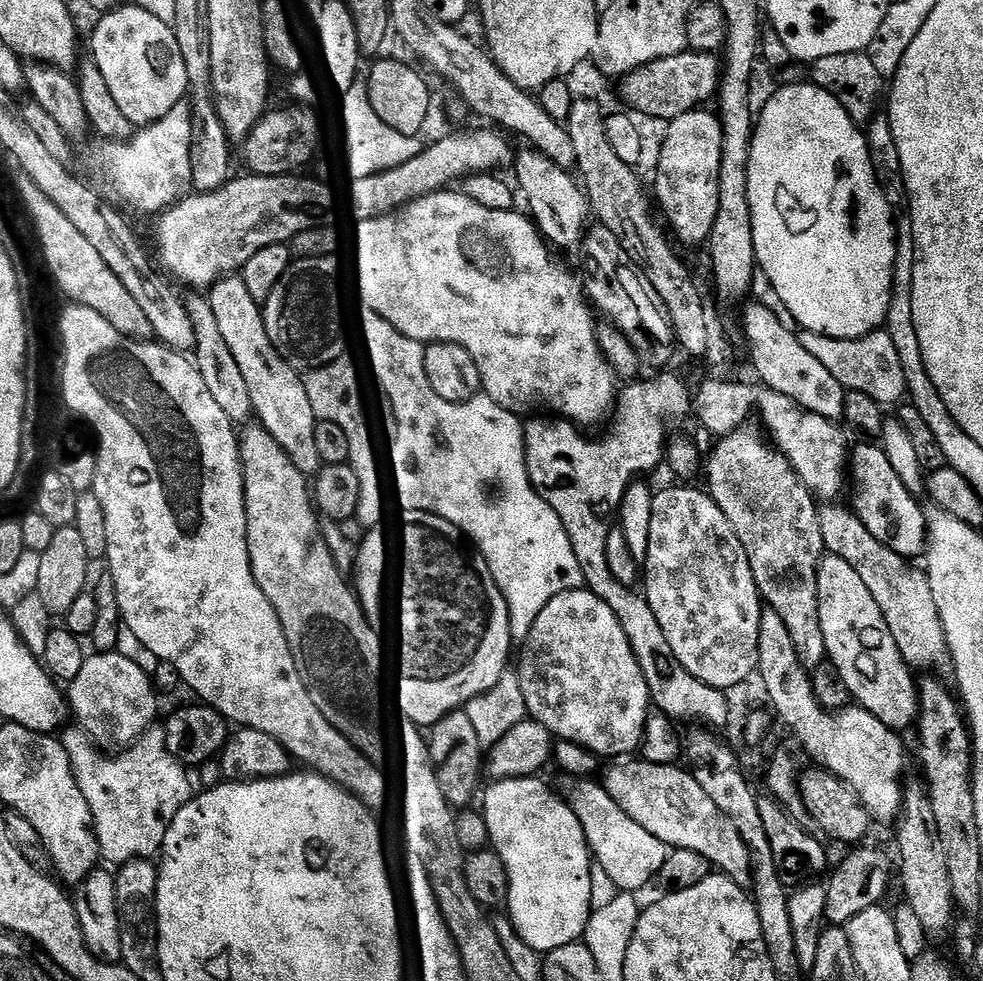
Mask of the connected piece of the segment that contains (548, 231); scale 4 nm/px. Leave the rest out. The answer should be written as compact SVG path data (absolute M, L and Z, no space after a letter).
M531 150L515 157L514 169L516 168L516 180L519 191L532 199L532 204L536 207L536 212L540 215L538 219L539 227L543 235L557 249L572 248L584 240L589 231L588 208L590 212L590 197L582 187L581 181L576 180L560 164L555 164L551 160L549 153L544 150Z

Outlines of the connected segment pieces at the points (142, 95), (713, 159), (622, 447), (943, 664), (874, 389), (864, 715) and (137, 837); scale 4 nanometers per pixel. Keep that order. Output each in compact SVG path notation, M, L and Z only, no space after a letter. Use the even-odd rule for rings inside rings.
M129 6L129 8L120 8L117 12L108 12L105 11L100 21L97 22L96 25L92 28L92 37L88 40L88 52L92 55L92 64L96 67L96 72L100 75L100 80L102 83L103 91L106 93L108 100L111 101L115 115L119 117L121 121L129 120L132 124L140 124L136 126L148 126L153 122L159 121L161 119L162 113L165 111L166 103L164 104L164 100L167 101L169 99L168 95L168 87L166 86L166 82L164 81L164 70L162 67L162 49L160 46L160 34L157 28L157 25L154 23L153 17L150 15L148 8L137 8L135 6Z
M697 110L674 118L658 148L655 199L664 206L679 238L686 244L707 245L718 218L718 194L724 154L724 128L715 111Z
M664 370L653 380L640 380L628 382L623 385L622 393L618 398L618 409L611 421L612 429L601 440L587 440L581 429L571 420L563 418L544 418L548 420L536 420L529 423L526 428L526 443L531 467L535 472L534 483L543 492L548 500L548 505L559 514L562 522L567 526L572 535L572 545L576 547L580 563L584 565L584 578L587 591L602 598L607 605L614 609L615 614L623 622L628 636L631 638L633 648L637 652L640 664L643 666L645 676L648 679L649 688L652 691L653 705L676 722L681 720L693 720L693 725L707 726L712 730L720 730L720 727L728 720L728 700L723 691L718 688L706 686L686 666L682 664L670 648L666 634L654 610L650 606L647 596L627 588L616 577L612 569L612 560L608 557L608 539L612 536L612 523L618 520L618 513L623 506L624 495L638 478L643 477L643 472L652 472L659 464L663 465L666 460L666 449L669 447L668 428L672 428L683 416L691 417L694 412L694 392L688 389L672 370Z
M832 502L820 508L820 525L822 526L822 538L824 547L829 553L838 558L846 558L854 570L862 577L862 582L866 582L866 587L870 589L870 594L874 594L874 602L878 602L878 610L886 618L886 626L890 626L890 634L894 634L894 642L898 642L898 650L902 658L913 669L928 668L924 670L936 670L932 668L947 669L950 664L948 655L948 643L946 634L942 630L942 622L938 614L938 606L934 606L934 594L930 594L930 582L928 581L927 571L923 567L911 568L909 561L905 557L894 554L862 522L856 517L855 511L851 507L839 508L839 503Z
M877 330L853 340L830 338L826 334L805 331L801 331L799 337L807 352L817 362L822 362L822 366L826 366L826 370L830 370L830 374L834 374L834 378L838 378L840 385L848 392L870 394L870 398L874 398L874 402L881 406L899 405L905 399L908 391L906 374L887 330Z
M771 610L765 611L760 627L757 671L771 700L769 703L779 721L783 721L788 727L794 728L795 739L802 742L808 756L815 763L823 764L823 767L835 774L839 780L849 784L856 792L856 797L863 802L864 809L867 810L873 821L895 821L899 817L904 803L904 788L902 783L900 784L900 779L904 776L906 752L899 738L901 735L895 729L885 726L880 719L874 718L874 714L870 714L860 705L850 704L837 711L829 711L823 707L813 690L811 673L796 656L794 642L792 642L790 632L786 629L785 622L782 618L779 618L776 612Z
M71 727L63 729L62 752L67 767L68 764L72 767L72 776L76 779L75 791L78 796L80 791L79 799L82 804L84 799L88 807L87 815L94 833L94 844L96 840L101 858L109 860L112 866L137 859L143 853L140 851L151 842L152 831L161 827L160 815L164 811L167 813L181 799L180 792L189 791L184 780L185 769L171 756L160 750L155 752L152 748L132 746L121 751L124 752L121 756L103 756L95 752L100 750L91 743L84 744L86 736L79 727Z

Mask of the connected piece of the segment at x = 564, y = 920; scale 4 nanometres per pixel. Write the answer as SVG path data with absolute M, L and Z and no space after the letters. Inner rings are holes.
M524 776L523 778L514 778L513 780L497 780L489 783L489 785L489 788L485 787L482 792L482 798L484 796L482 819L488 824L490 834L492 835L494 851L504 859L504 865L507 866L510 873L510 899L507 901L506 908L512 911L512 920L520 927L518 929L520 939L526 941L537 954L547 954L567 944L577 943L583 937L584 931L588 929L588 920L591 919L594 911L591 902L594 857L592 849L588 847L589 835L585 832L580 819L576 817L575 807L565 797L564 801L550 785L543 784L540 778L536 776Z

